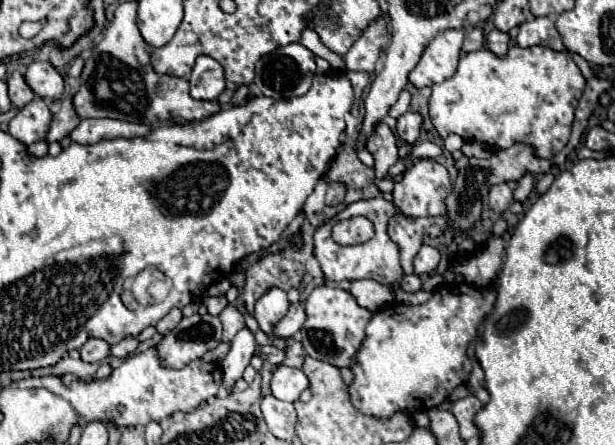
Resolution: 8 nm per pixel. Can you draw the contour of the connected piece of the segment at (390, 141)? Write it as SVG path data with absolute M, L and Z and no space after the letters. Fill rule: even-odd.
M378 122L374 132L366 140L366 148L374 154L376 164L376 178L382 180L388 174L388 168L398 160L398 148L396 148L396 138L392 130L386 126L386 122Z

